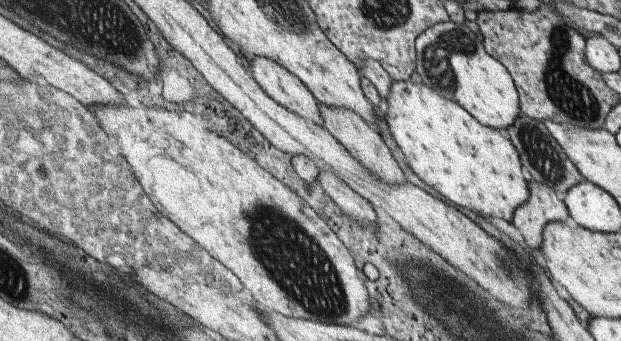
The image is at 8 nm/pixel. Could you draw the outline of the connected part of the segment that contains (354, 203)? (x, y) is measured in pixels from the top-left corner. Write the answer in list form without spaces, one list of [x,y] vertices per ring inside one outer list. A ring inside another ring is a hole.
[[[319,170],[317,182],[333,202],[345,214],[356,220],[356,223],[375,224],[374,206],[357,191],[354,191],[344,180],[341,180],[332,170]]]

